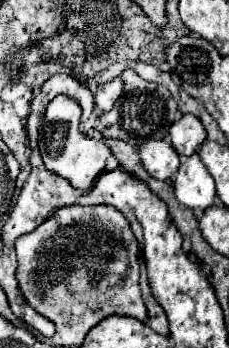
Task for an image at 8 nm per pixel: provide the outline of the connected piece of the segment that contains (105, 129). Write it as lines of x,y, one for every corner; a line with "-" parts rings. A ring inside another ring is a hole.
124,70
120,78
124,80
124,94
118,98
116,106
110,112
104,112
100,116
100,122
98,122
100,134
104,138
126,140
128,144
134,144
134,146
142,146
148,140
166,140
168,128
172,126
174,116
178,112
178,106
172,94
164,86
146,82
134,70

